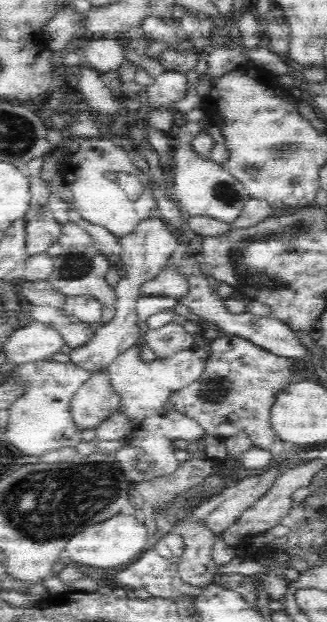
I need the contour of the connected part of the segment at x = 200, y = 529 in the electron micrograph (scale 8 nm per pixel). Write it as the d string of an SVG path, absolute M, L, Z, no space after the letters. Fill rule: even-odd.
M183 519L173 531L185 539L185 551L177 563L181 583L201 589L215 583L219 567L211 559L211 549L217 537L207 527L189 519Z

